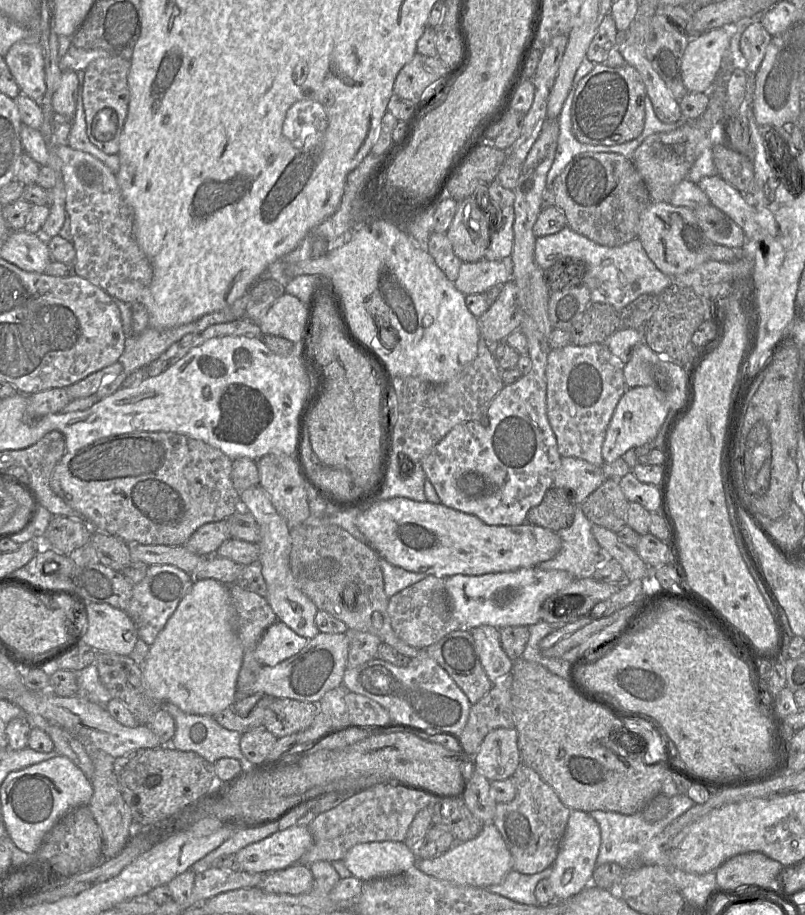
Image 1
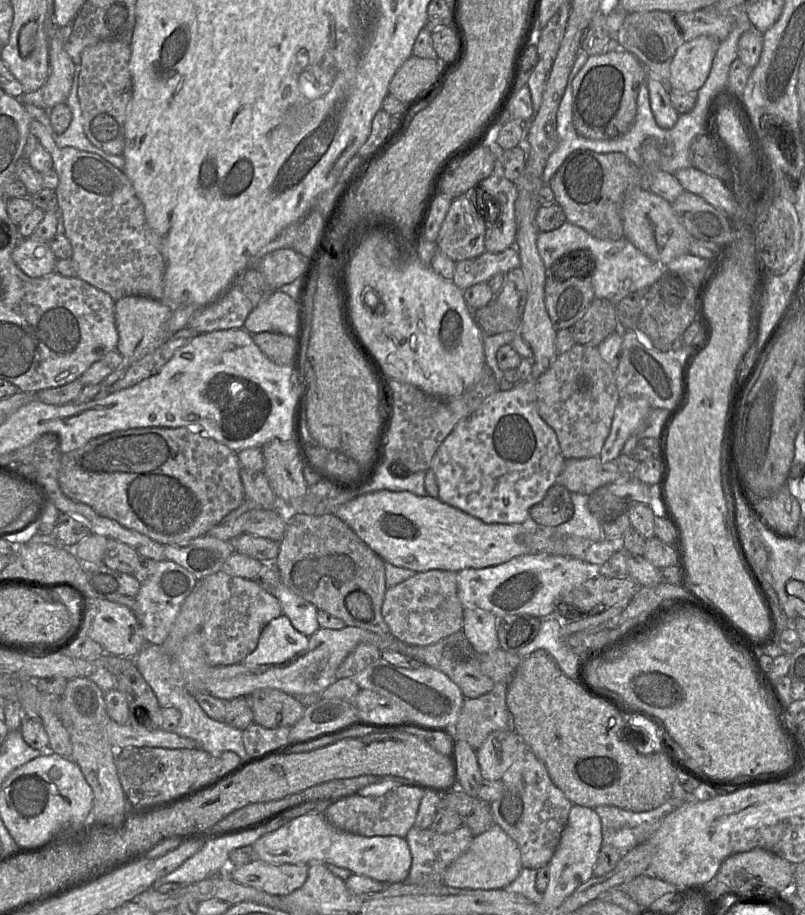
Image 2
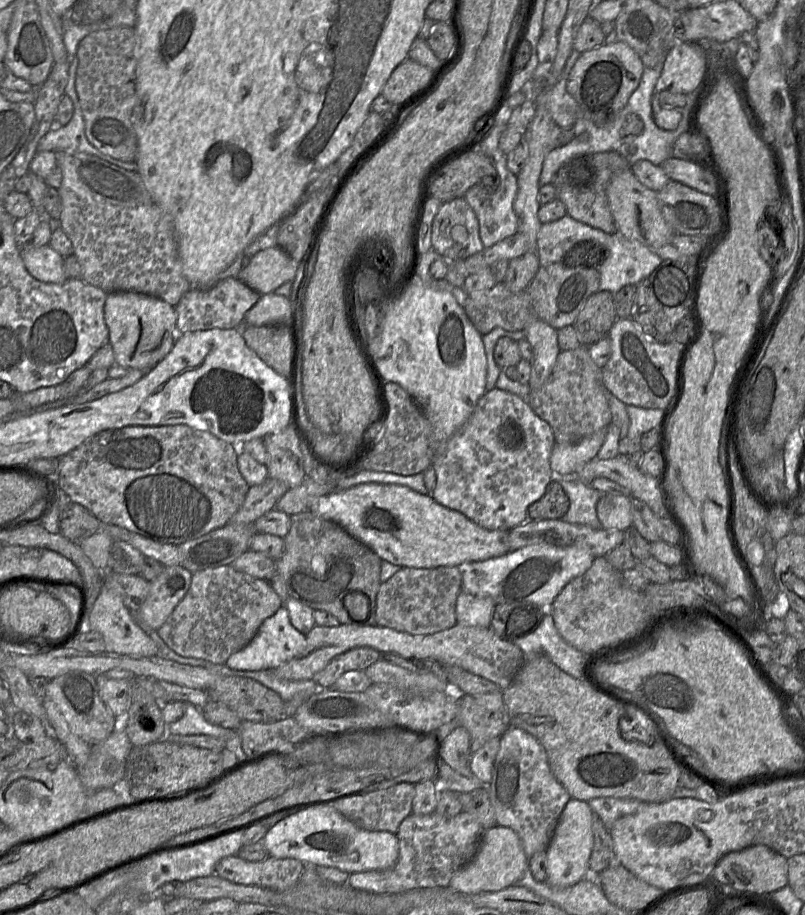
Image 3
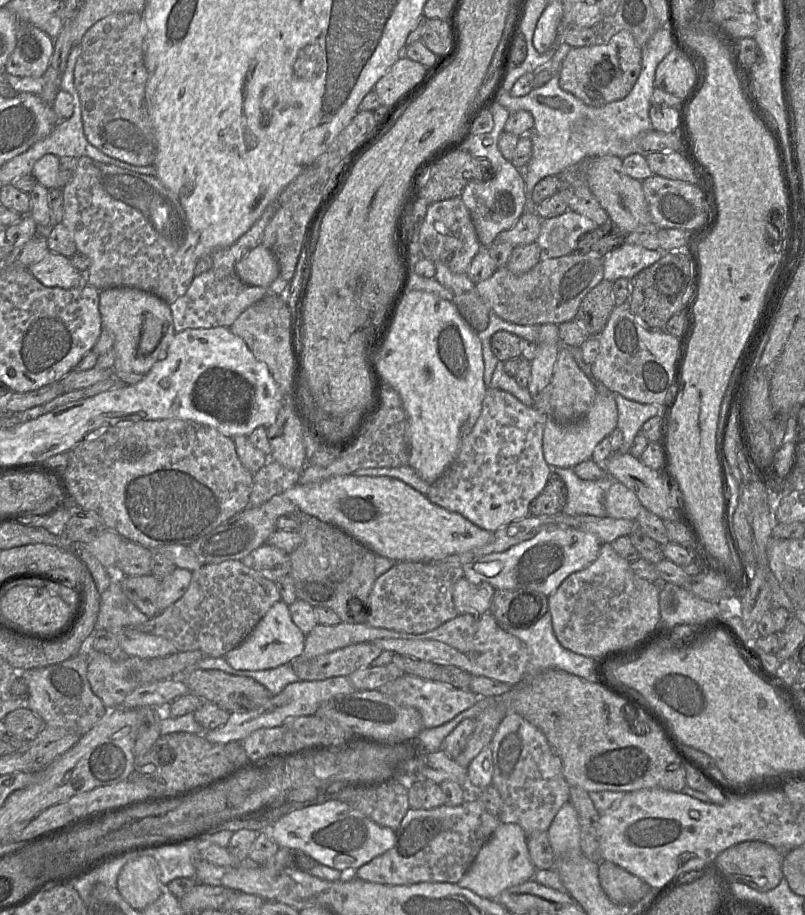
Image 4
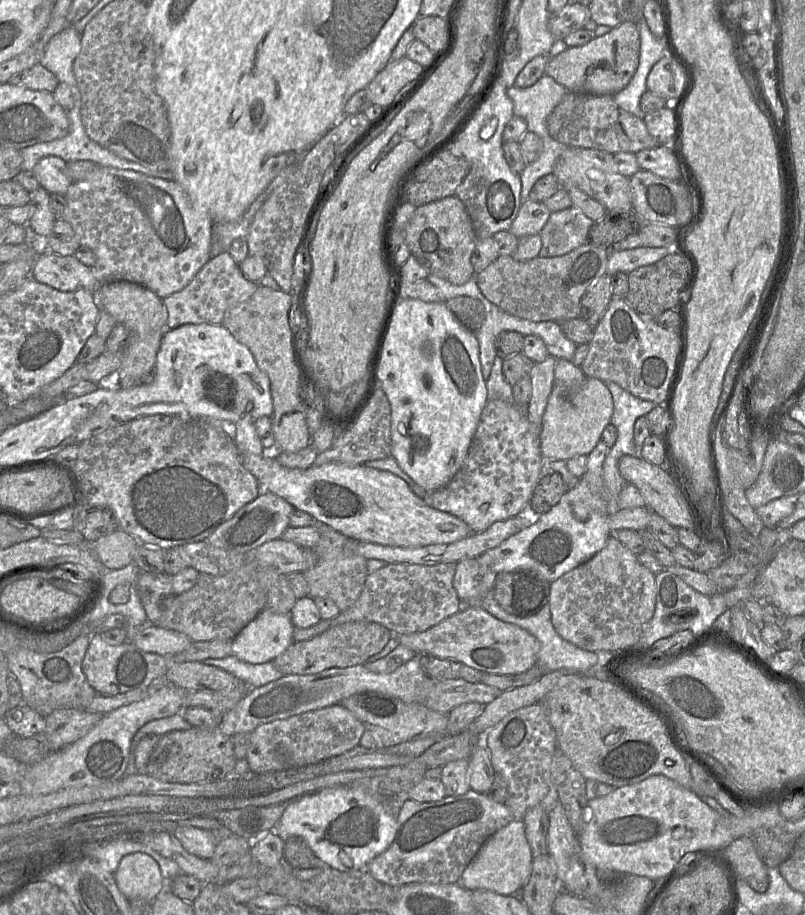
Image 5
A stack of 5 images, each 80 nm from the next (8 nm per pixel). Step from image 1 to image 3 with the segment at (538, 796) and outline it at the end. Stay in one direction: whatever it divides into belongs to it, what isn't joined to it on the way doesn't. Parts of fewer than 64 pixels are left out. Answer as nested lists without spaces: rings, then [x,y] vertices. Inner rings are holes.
[[[511,725],[500,737],[492,778],[486,787],[496,823],[516,832],[529,859],[535,853],[547,850],[571,796],[552,774],[545,749],[534,736]]]

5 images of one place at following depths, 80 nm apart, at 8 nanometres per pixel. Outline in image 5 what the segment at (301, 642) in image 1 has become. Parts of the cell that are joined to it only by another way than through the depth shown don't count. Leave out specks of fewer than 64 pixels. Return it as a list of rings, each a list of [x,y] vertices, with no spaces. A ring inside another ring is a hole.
[[[264,609],[232,641],[232,655],[251,664],[272,662],[294,641],[290,614]]]

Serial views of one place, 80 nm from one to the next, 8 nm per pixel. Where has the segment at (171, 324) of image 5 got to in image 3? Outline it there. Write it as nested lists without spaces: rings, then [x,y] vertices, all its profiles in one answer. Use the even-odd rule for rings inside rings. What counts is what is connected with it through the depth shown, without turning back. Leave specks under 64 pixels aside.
[[[226,277],[208,289],[192,288],[175,306],[177,333],[209,330],[214,328],[241,328],[246,313],[259,301],[261,294],[238,277]]]

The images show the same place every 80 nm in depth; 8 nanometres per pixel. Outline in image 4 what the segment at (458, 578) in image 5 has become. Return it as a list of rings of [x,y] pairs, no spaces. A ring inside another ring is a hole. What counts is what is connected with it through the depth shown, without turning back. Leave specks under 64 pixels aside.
[[[464,576],[453,588],[453,602],[458,614],[482,614],[489,612],[495,588],[489,583],[472,583]]]

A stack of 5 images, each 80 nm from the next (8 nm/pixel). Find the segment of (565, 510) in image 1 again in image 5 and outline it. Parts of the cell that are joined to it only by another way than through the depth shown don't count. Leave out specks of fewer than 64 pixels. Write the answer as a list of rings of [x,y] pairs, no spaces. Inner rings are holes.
[[[543,457],[543,475],[536,484],[528,505],[532,516],[539,516],[556,505],[568,491],[568,485],[559,473],[547,469]]]

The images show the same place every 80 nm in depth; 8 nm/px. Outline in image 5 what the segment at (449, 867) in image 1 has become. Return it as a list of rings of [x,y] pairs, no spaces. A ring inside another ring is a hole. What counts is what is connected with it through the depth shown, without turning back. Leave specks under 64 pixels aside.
[[[514,820],[488,838],[464,870],[459,884],[469,891],[489,890],[501,895],[517,895],[531,874],[532,859],[524,822]]]

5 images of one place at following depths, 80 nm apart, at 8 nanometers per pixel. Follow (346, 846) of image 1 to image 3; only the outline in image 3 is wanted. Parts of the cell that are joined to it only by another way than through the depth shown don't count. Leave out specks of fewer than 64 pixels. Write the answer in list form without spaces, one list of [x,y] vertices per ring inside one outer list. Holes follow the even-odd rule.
[[[388,781],[380,782],[363,792],[351,794],[340,797],[330,802],[319,802],[326,803],[334,808],[336,811],[344,815],[346,818],[354,822],[359,827],[368,831],[388,831],[396,834],[401,822],[409,816],[412,812],[412,801],[415,796],[415,784],[400,782],[400,783],[389,783]]]

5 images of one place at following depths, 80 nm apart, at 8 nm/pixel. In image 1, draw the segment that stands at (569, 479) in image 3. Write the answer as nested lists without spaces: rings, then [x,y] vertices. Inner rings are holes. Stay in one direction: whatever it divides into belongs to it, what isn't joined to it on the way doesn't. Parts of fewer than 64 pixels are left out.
[[[575,504],[575,517],[571,526],[555,531],[561,539],[560,551],[551,559],[537,565],[543,570],[565,570],[575,578],[591,577],[595,570],[595,556],[601,549],[592,533],[592,522],[586,517],[582,510],[582,504]]]

